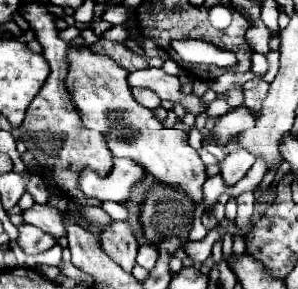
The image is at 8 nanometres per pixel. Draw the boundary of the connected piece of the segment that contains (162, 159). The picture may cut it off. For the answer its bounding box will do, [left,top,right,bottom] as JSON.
[66,45,208,205]

